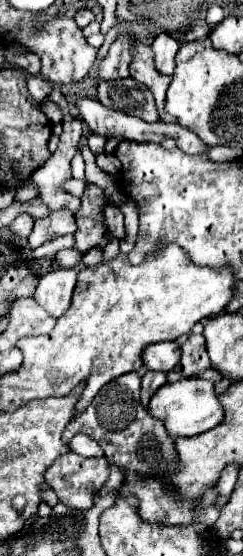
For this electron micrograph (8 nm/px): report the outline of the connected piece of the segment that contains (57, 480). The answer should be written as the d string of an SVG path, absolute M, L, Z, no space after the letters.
M68 452L46 468L44 480L62 504L76 510L88 510L94 494L108 480L108 474L106 458L82 458L76 452Z

